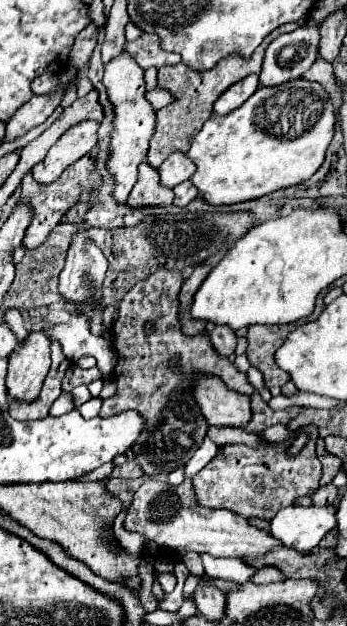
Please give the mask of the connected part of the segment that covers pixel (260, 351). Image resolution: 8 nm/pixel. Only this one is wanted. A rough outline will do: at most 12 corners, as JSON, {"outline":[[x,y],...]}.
{"outline":[[301,321],[251,325],[247,357],[265,375],[265,387],[283,387],[275,351]]}

